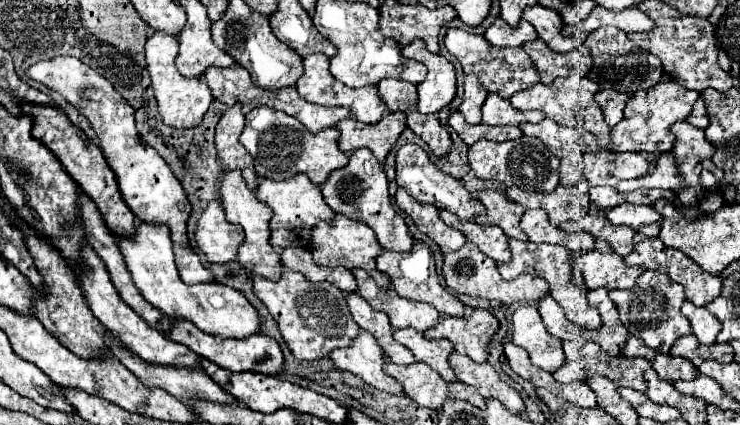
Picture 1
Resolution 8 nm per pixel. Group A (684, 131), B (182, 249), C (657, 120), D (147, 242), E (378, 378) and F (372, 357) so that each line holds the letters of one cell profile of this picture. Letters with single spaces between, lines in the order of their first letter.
A
B
C
D
E F

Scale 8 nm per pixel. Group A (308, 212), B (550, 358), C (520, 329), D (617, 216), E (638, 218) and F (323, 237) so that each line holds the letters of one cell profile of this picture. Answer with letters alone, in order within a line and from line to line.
A
B C
D E
F

